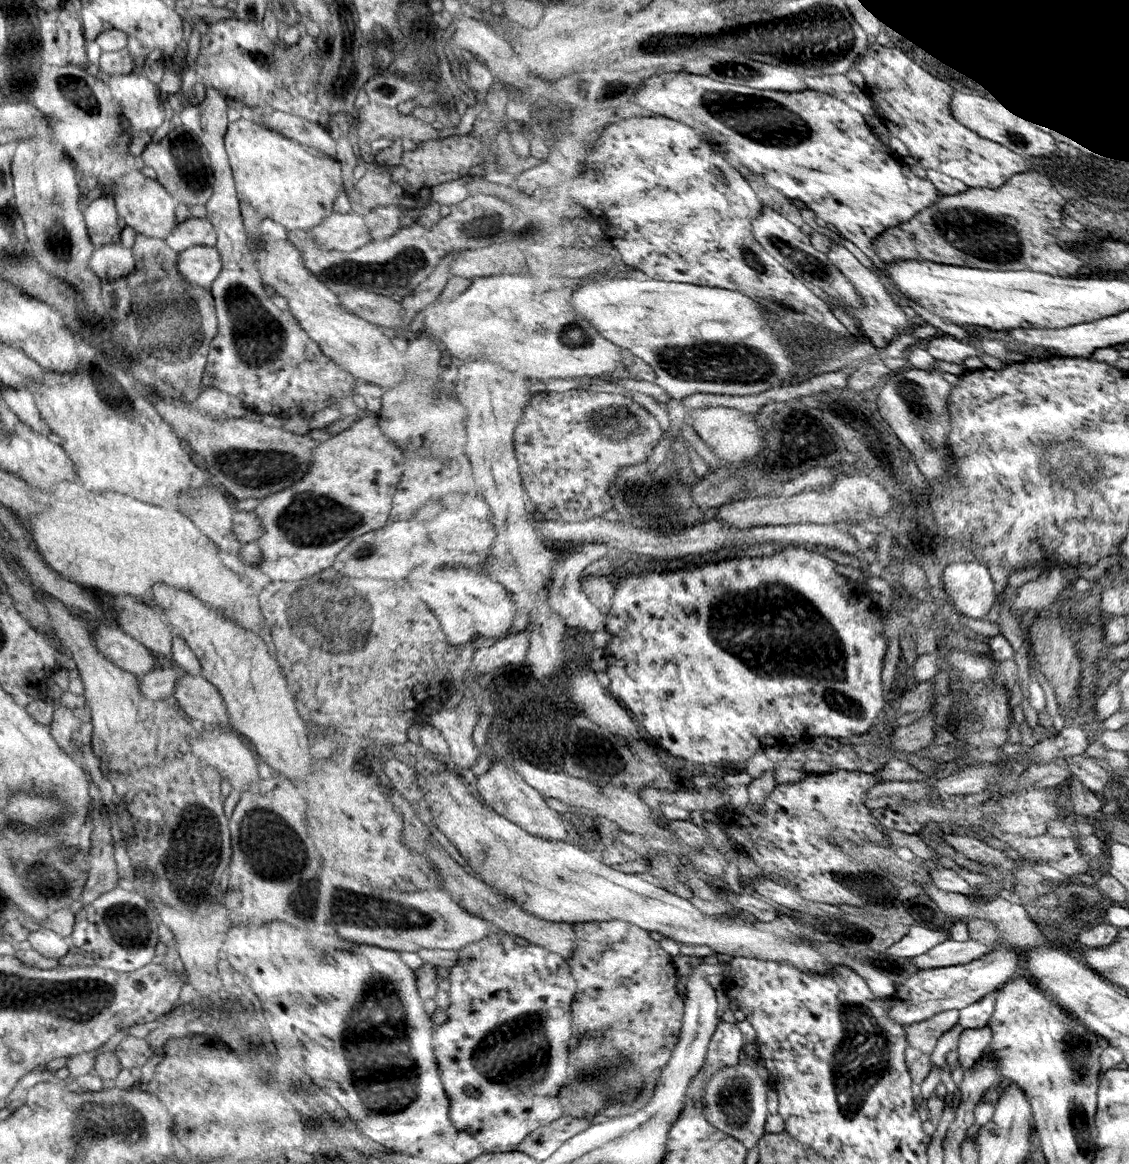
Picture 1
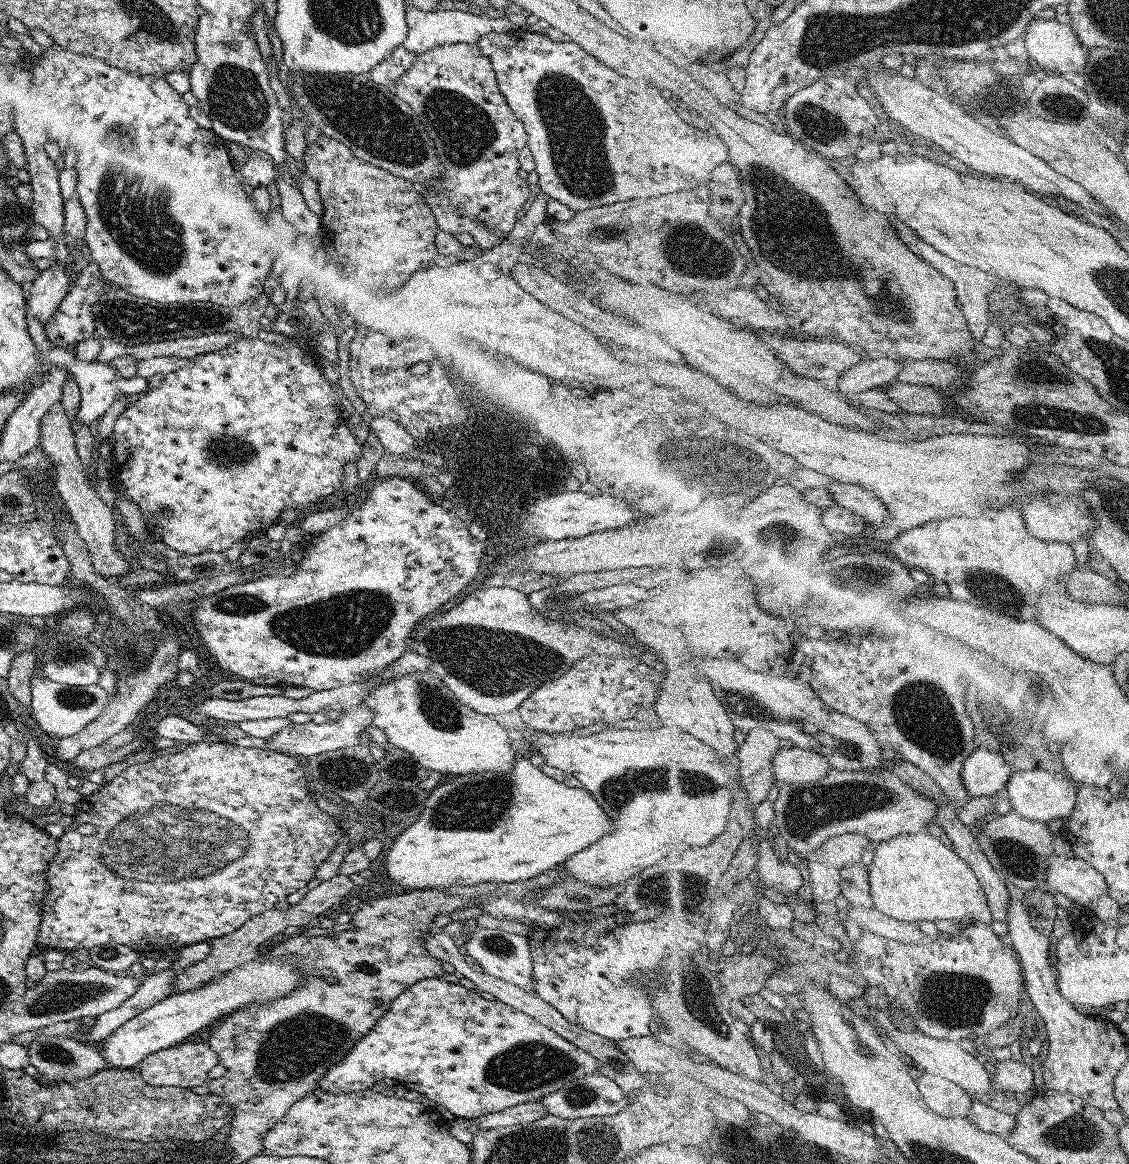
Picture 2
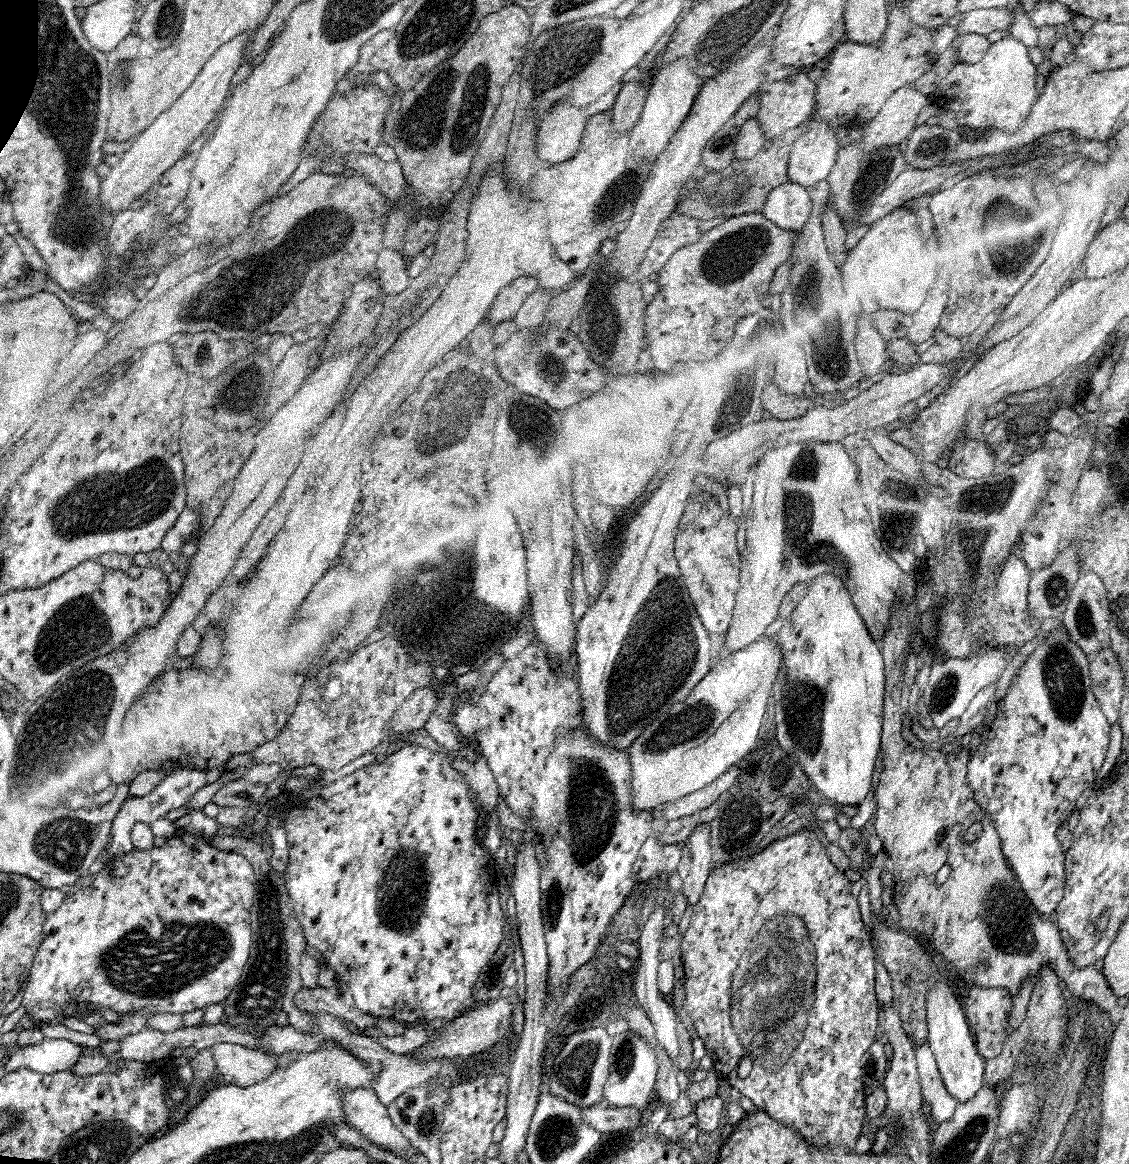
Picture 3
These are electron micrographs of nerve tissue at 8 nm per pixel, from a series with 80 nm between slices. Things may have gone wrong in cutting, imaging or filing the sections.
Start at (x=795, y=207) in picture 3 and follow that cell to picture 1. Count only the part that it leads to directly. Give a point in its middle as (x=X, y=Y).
(x=198, y=264)

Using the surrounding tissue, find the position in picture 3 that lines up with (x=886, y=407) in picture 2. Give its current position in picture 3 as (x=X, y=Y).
(x=429, y=253)

